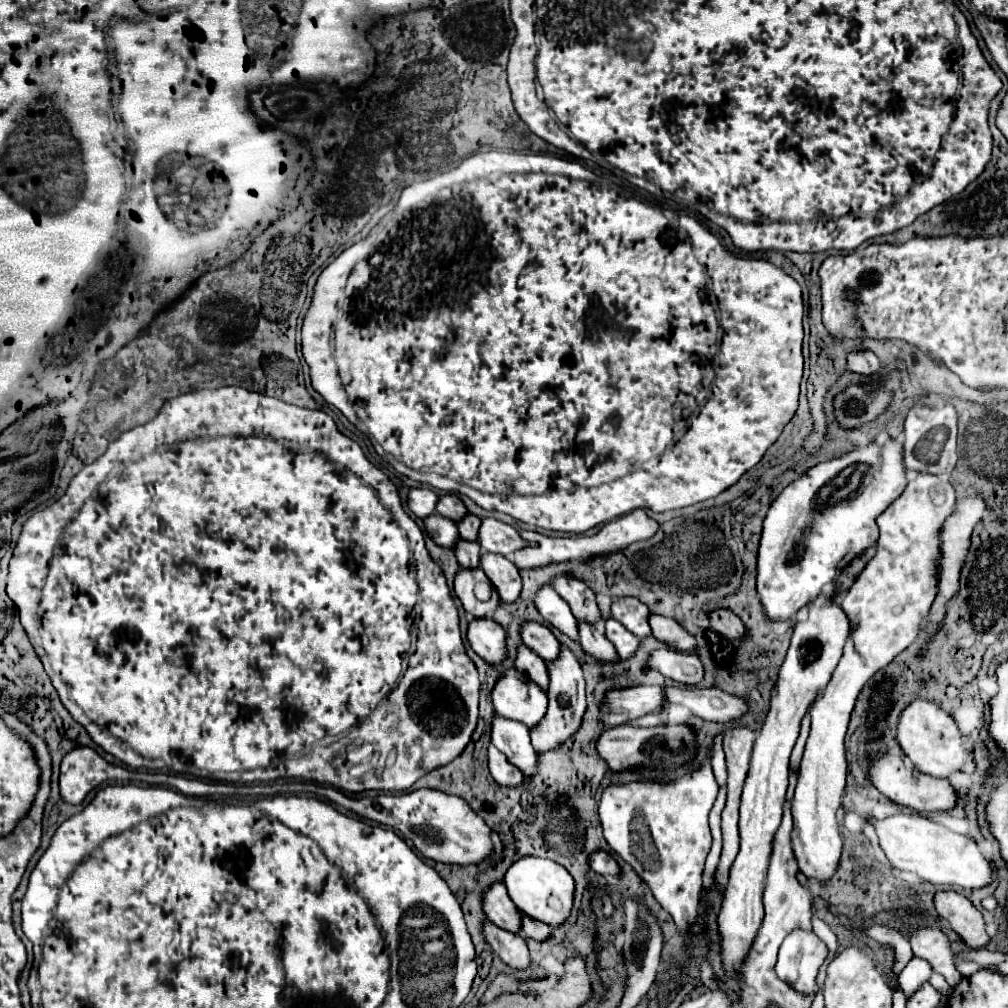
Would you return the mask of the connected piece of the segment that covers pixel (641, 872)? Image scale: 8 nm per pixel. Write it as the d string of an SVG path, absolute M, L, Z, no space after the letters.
M710 760L674 784L634 782L608 786L600 800L600 822L604 838L646 884L654 898L676 922L684 940L692 940L690 928L696 924L698 900L702 892L702 868L712 846L708 814L714 806L718 784Z

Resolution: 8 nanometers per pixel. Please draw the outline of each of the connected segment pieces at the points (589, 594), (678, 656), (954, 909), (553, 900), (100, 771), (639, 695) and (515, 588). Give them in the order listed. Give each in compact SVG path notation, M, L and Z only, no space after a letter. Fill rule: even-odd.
M558 576L552 582L552 586L568 602L568 606L578 622L602 626L604 618L602 618L600 608L596 604L594 592L582 580L572 580L570 576Z
M662 648L654 650L648 662L666 678L672 678L682 684L698 684L704 678L704 664L696 654L680 652L674 648Z
M938 892L934 902L940 918L952 926L968 948L984 948L988 944L984 918L968 898L956 892Z
M520 858L514 862L504 878L504 884L508 888L510 898L514 904L526 912L530 918L540 920L548 926L560 926L562 922L568 920L572 912L572 902L574 902L574 878L570 872L546 858Z
M74 748L60 764L60 796L68 804L80 804L98 784L106 780L132 780L134 774L138 772L108 764L92 748Z
M662 686L624 688L624 692L612 692L612 696L608 696L608 712L604 712L604 724L620 726L646 714L658 712L664 706L666 694Z
M482 552L480 568L496 586L502 602L516 602L520 598L522 578L518 574L518 568L508 558L492 552Z

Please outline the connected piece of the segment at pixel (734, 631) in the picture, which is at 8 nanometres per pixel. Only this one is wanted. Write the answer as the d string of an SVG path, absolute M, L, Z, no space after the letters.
M728 608L710 612L710 624L712 624L714 632L718 632L720 636L730 638L730 640L742 640L748 636L748 628L744 626L744 622Z

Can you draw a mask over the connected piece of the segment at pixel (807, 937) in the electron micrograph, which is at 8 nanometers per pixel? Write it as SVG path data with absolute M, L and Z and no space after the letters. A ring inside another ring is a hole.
M792 932L780 946L776 974L800 992L816 992L816 974L826 954L826 944L814 932Z

